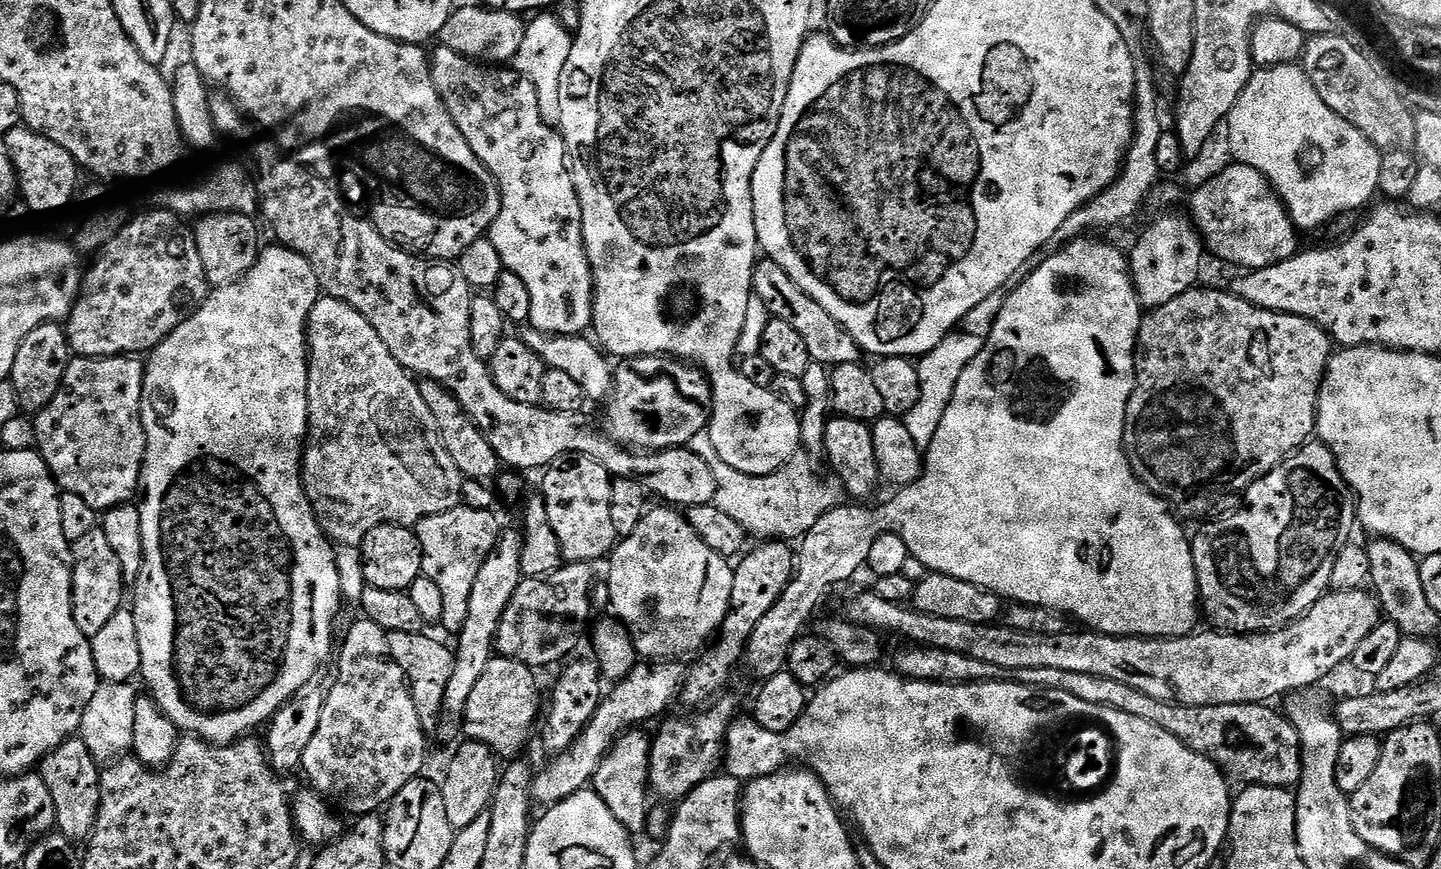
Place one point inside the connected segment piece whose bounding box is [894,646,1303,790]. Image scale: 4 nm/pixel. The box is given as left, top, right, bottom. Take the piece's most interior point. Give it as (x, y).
(1251, 742)

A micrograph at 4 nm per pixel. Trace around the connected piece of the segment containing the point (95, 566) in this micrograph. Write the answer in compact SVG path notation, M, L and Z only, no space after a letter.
M97 530L86 534L74 545L74 559L72 561L72 613L74 622L78 622L78 630L82 634L92 637L106 626L110 618L125 603L124 587L126 581L122 574L122 566L118 566L118 558L110 542L106 542L106 534Z

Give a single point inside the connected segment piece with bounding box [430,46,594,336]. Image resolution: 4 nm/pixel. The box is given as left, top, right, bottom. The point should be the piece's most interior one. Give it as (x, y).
(538, 233)

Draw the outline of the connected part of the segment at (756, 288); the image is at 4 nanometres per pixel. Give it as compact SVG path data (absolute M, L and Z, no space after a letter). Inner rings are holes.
M767 258L761 259L756 266L756 272L752 276L752 290L755 299L766 302L766 310L769 317L774 320L787 322L790 327L802 337L802 342L806 342L806 350L810 350L810 358L814 364L823 364L825 366L835 366L838 364L859 364L862 360L862 353L858 342L850 338L850 334L786 270L778 266L778 262Z

